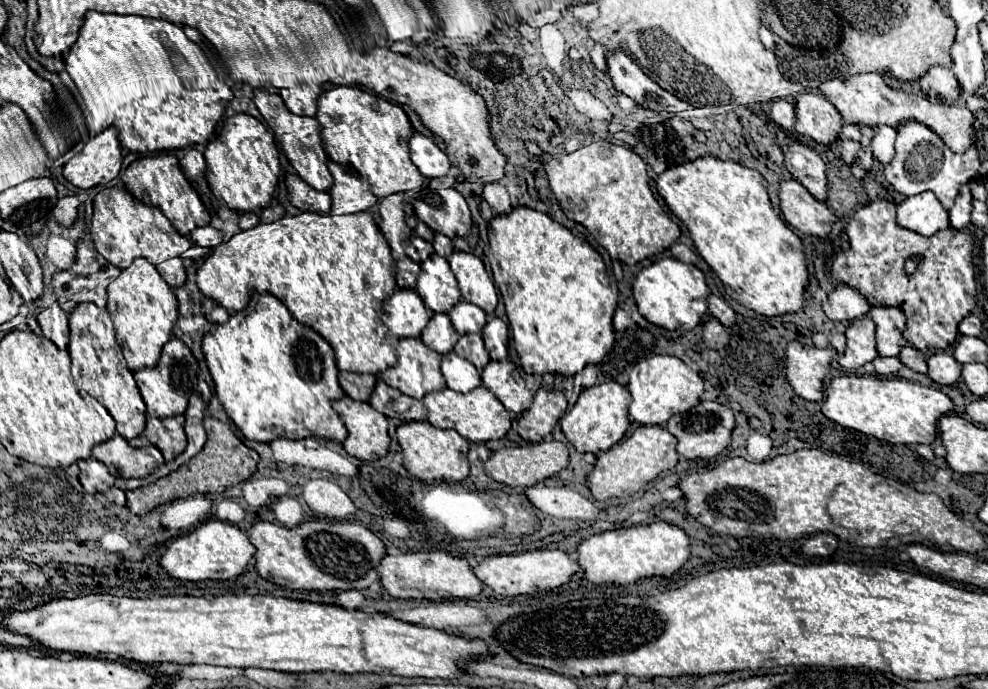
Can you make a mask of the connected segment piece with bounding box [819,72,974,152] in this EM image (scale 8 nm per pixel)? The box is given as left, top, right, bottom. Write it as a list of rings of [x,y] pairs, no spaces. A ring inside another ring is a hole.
[[[856,74],[850,78],[828,80],[827,84],[819,86],[820,91],[842,114],[844,122],[848,124],[866,124],[866,126],[896,126],[902,120],[920,120],[922,124],[930,126],[940,138],[946,142],[946,146],[954,152],[964,152],[968,146],[972,146],[972,112],[964,106],[956,104],[934,104],[928,98],[912,96],[906,92],[898,92],[890,88],[880,74]]]

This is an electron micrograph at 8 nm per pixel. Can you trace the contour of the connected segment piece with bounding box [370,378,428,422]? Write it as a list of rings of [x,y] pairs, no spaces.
[[[380,378],[374,386],[374,392],[370,396],[370,404],[382,412],[388,418],[400,418],[402,422],[414,422],[414,420],[426,420],[426,406],[416,400],[410,398],[406,394],[402,394],[396,388],[390,388],[388,384],[384,384]]]

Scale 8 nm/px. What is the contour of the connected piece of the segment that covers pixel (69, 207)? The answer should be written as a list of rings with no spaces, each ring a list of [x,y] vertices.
[[[66,196],[66,198],[58,200],[58,204],[54,208],[54,218],[62,226],[72,226],[72,222],[76,220],[76,214],[78,214],[78,206],[80,206],[80,200],[76,196]]]

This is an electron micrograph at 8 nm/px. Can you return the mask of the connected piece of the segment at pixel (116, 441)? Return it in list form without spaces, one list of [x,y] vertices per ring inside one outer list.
[[[120,434],[92,448],[92,456],[108,466],[116,478],[146,478],[152,470],[164,464],[156,446],[132,448]]]

